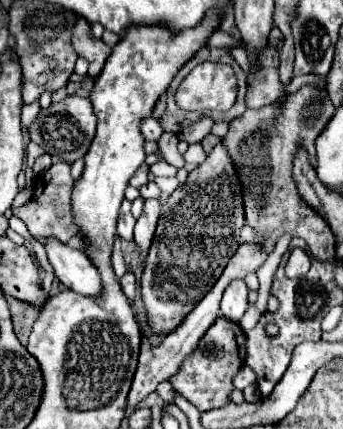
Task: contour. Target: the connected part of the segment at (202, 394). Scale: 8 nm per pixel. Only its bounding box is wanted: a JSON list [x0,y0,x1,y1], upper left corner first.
[170,317,244,411]

